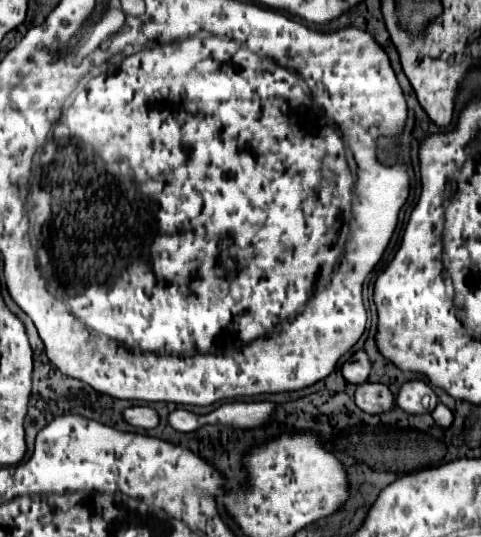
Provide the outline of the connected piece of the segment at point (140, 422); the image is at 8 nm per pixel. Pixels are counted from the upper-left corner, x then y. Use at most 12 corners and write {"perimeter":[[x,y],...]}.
{"perimeter":[[128,407],[124,421],[138,429],[158,425],[158,413],[150,407]]}

